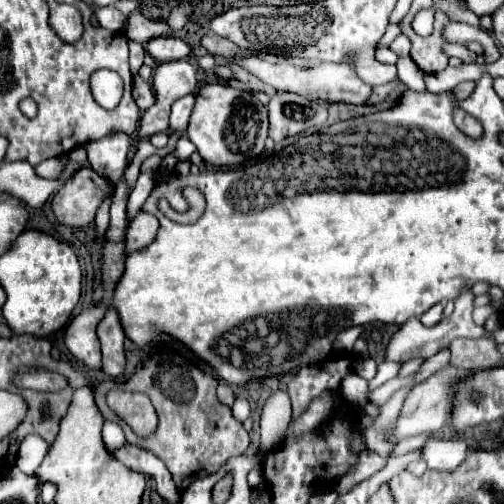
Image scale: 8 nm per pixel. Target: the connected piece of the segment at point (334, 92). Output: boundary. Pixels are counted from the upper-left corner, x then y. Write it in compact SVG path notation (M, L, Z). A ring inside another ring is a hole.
M232 55L232 59L244 67L248 73L256 75L258 79L262 79L264 83L268 83L270 87L274 87L276 91L290 91L290 93L298 93L298 95L306 95L314 101L322 101L322 103L356 103L356 105L364 105L372 87L366 85L364 81L360 81L356 77L356 73L348 67L348 65L338 65L338 63L318 63L318 65L310 65L310 67L298 67L292 63L268 63L266 59L260 59L258 55Z

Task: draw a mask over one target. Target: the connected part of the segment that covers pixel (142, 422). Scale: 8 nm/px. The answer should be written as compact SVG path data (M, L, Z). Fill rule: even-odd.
M110 391L110 409L124 419L140 437L148 437L158 427L156 411L144 393Z

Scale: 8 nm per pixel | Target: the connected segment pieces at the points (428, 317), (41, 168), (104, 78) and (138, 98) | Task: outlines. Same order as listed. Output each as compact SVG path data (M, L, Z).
M438 303L438 305L434 305L432 309L428 309L428 311L426 311L426 313L420 317L420 321L422 321L424 325L432 327L434 323L438 323L438 321L442 319L442 309L444 309L444 307L442 307L440 303Z
M48 159L48 161L42 161L38 167L36 167L36 173L44 179L58 179L68 167L68 161L66 159Z
M100 69L90 79L92 95L104 109L114 109L122 97L122 79L110 69Z
M134 77L134 89L132 89L132 97L136 101L136 105L144 111L154 103L154 95L152 95L152 87L148 85L148 81L144 81L142 77Z

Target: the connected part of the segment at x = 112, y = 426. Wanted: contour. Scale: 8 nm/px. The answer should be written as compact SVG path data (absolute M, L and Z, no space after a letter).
M105 421L102 428L102 439L109 451L115 451L126 443L125 434L113 421Z

